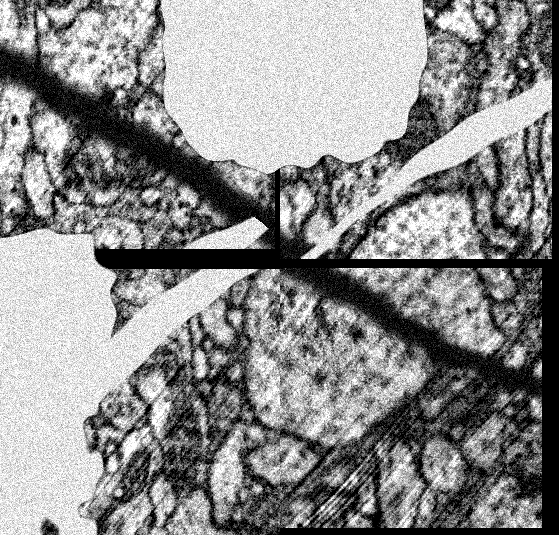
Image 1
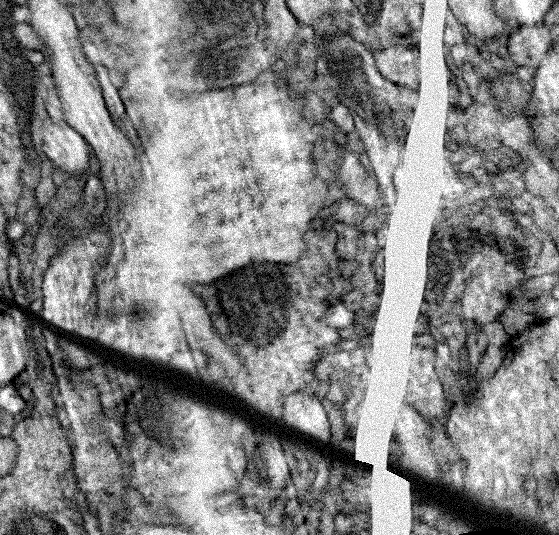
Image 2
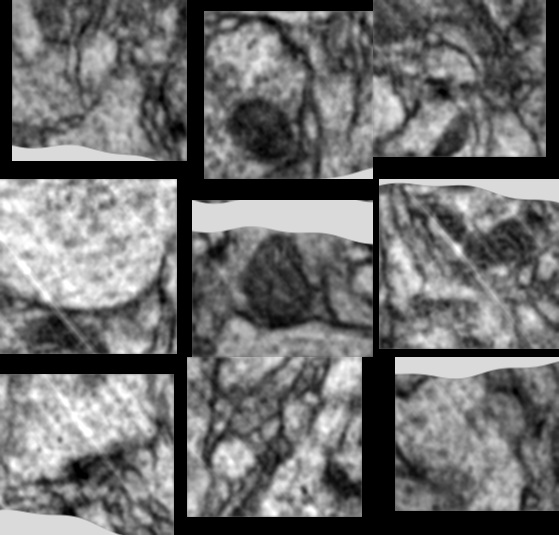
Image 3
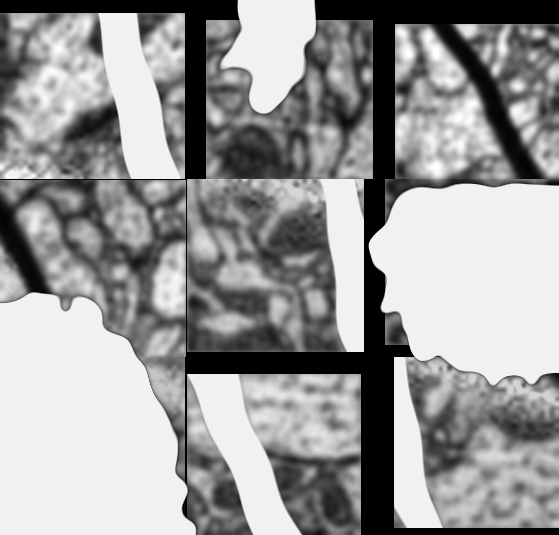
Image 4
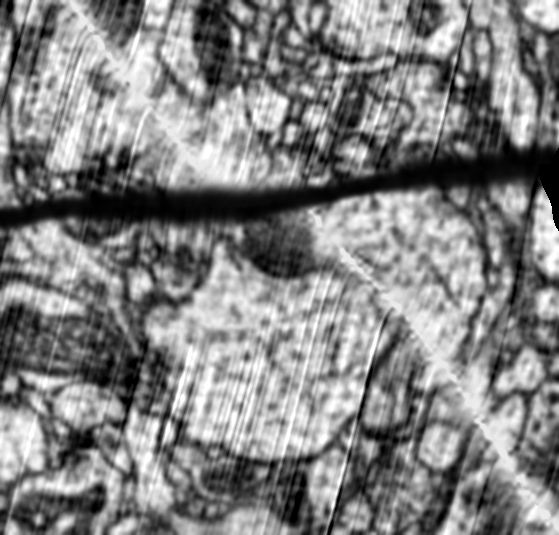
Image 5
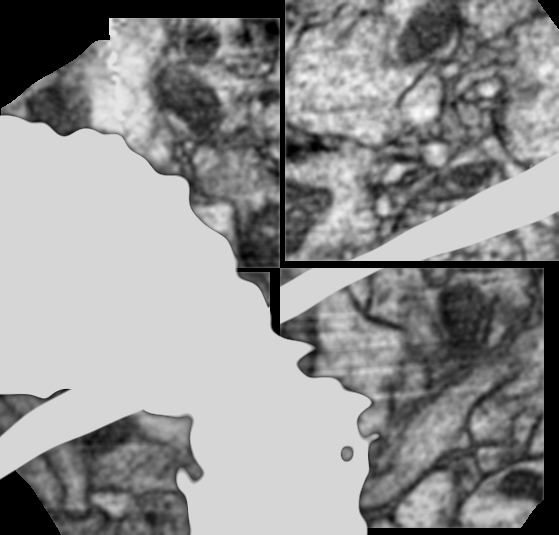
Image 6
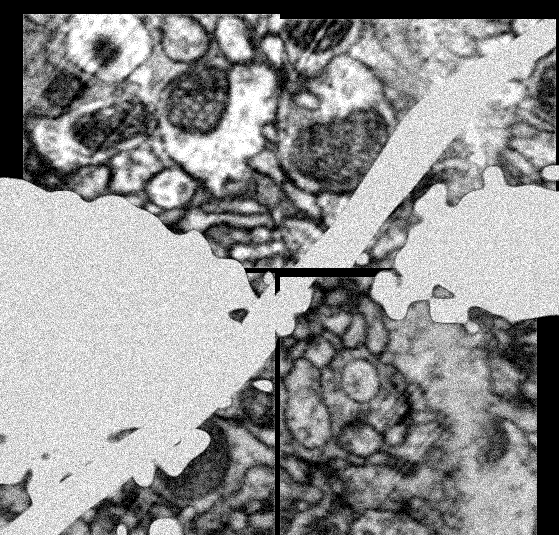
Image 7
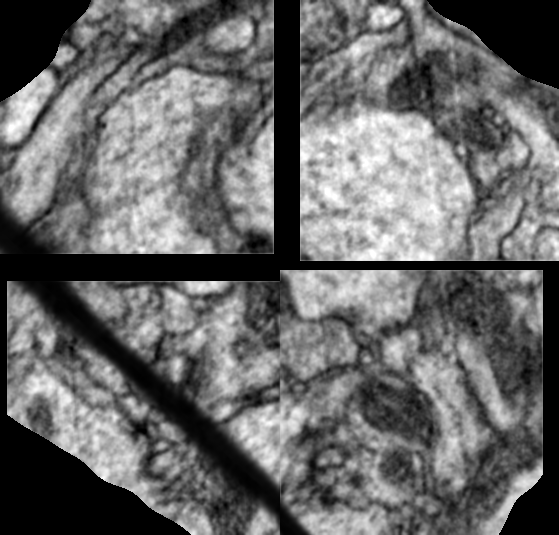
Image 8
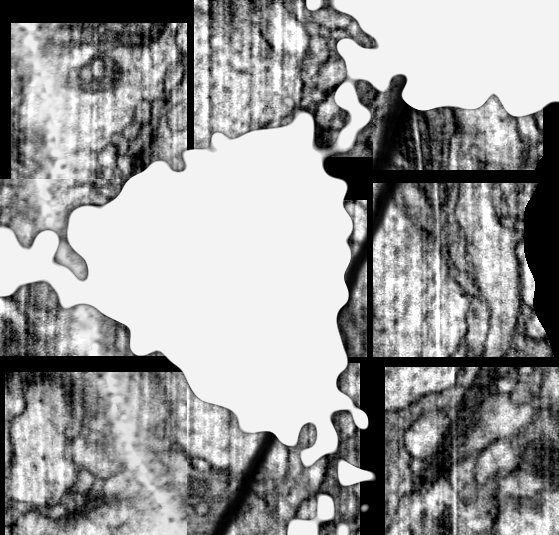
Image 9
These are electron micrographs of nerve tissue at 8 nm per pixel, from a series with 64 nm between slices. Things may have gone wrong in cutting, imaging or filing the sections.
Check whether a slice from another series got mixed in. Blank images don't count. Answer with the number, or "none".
7

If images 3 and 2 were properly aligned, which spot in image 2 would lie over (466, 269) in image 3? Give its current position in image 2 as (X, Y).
(488, 212)

